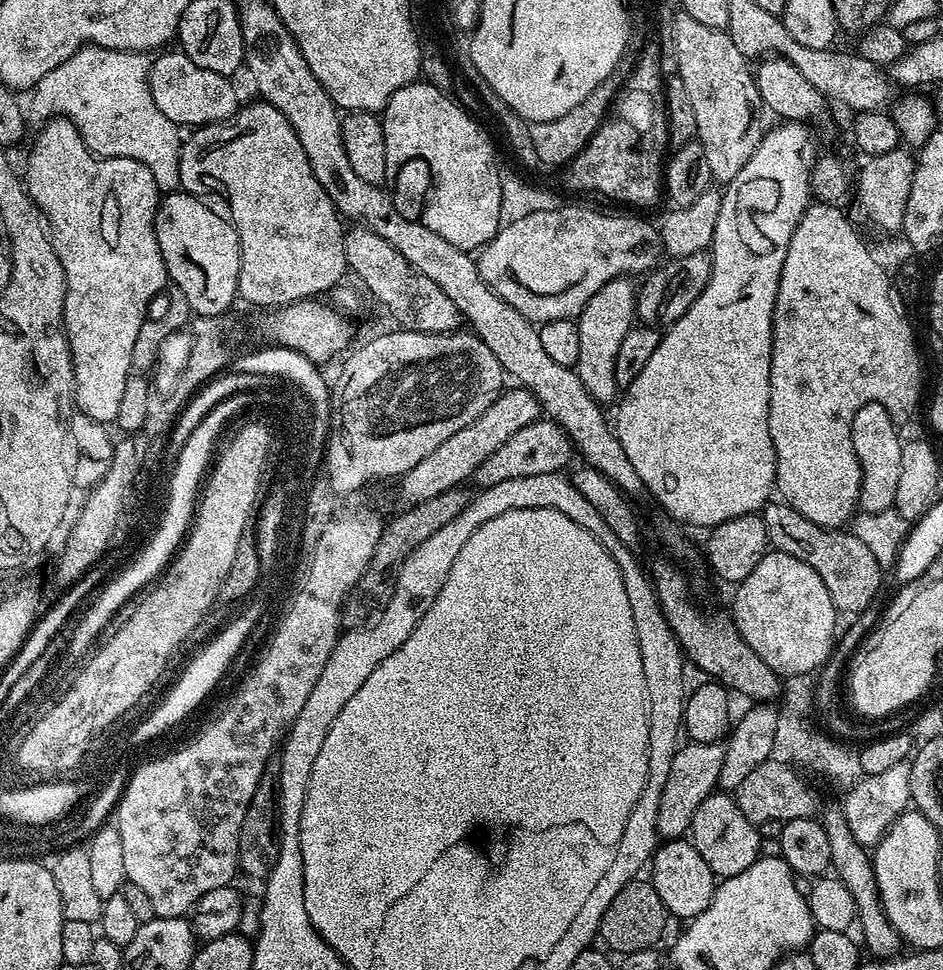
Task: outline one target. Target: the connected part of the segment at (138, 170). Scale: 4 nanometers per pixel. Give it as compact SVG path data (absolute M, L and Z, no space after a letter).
M64 116L47 121L41 128L44 129L36 136L36 145L28 156L28 169L23 169L22 179L30 198L48 221L52 245L66 278L64 330L74 366L75 407L99 424L108 426L116 419L122 390L133 371L132 355L138 330L149 315L152 299L160 291L161 295L169 283L156 237L156 208L162 193L154 182L154 174L150 174L142 162L121 156L96 155L88 149L74 122Z

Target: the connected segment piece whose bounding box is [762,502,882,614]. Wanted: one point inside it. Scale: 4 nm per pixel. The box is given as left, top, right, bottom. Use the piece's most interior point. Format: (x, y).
(852, 574)

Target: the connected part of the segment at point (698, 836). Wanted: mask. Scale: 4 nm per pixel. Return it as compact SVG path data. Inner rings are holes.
M720 790L705 798L695 810L688 834L695 849L719 879L740 874L761 855L762 837L759 829L742 814L735 797Z

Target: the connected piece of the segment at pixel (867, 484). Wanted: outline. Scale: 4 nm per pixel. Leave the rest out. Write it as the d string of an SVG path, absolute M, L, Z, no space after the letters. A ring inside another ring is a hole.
M867 404L854 414L852 423L852 441L854 442L854 454L858 454L858 462L862 470L862 482L860 483L860 512L881 512L893 507L898 494L898 477L902 475L902 446L904 440L896 429L897 421L880 404Z

